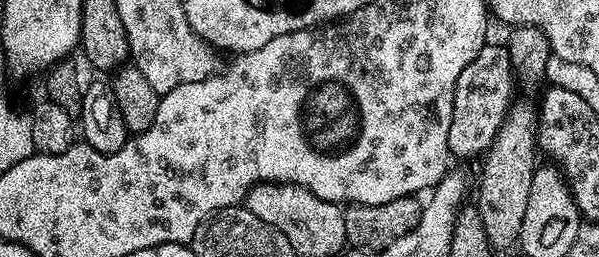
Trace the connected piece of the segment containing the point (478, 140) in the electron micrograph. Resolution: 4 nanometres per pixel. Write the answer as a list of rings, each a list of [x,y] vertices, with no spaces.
[[[502,44],[484,45],[477,59],[473,59],[473,63],[469,63],[465,71],[461,71],[457,87],[453,91],[453,123],[449,123],[449,151],[452,158],[478,158],[486,154],[505,115],[511,110],[516,96],[515,85],[517,86],[517,78],[507,48]]]

